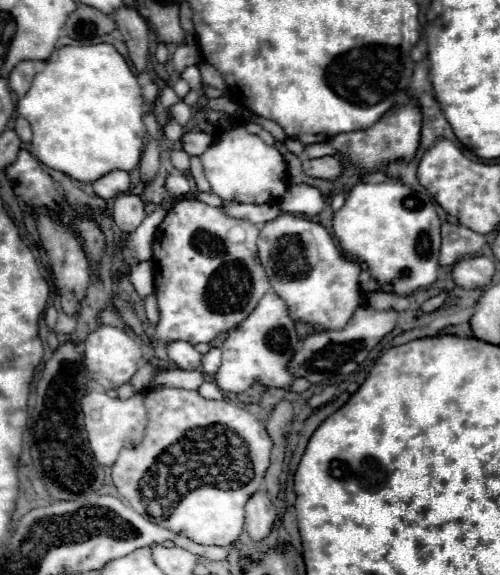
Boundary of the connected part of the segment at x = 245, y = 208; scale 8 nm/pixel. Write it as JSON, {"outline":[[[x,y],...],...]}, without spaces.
{"outline":[[[224,200],[220,208],[224,214],[228,214],[232,218],[242,218],[256,226],[264,226],[266,222],[278,218],[282,212],[276,204],[240,204],[240,202],[232,202],[232,200]]]}

